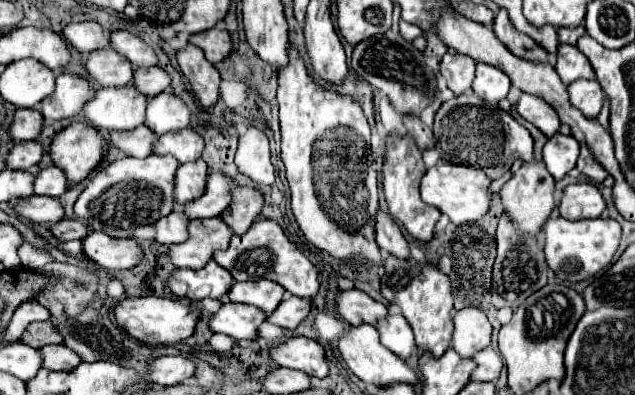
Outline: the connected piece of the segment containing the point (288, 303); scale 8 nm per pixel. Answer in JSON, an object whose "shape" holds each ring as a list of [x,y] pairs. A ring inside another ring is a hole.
{"shape":[[[290,297],[286,301],[282,301],[276,311],[268,317],[270,323],[280,325],[284,329],[294,331],[310,313],[312,309],[312,301],[310,299],[302,299],[302,297]]]}

